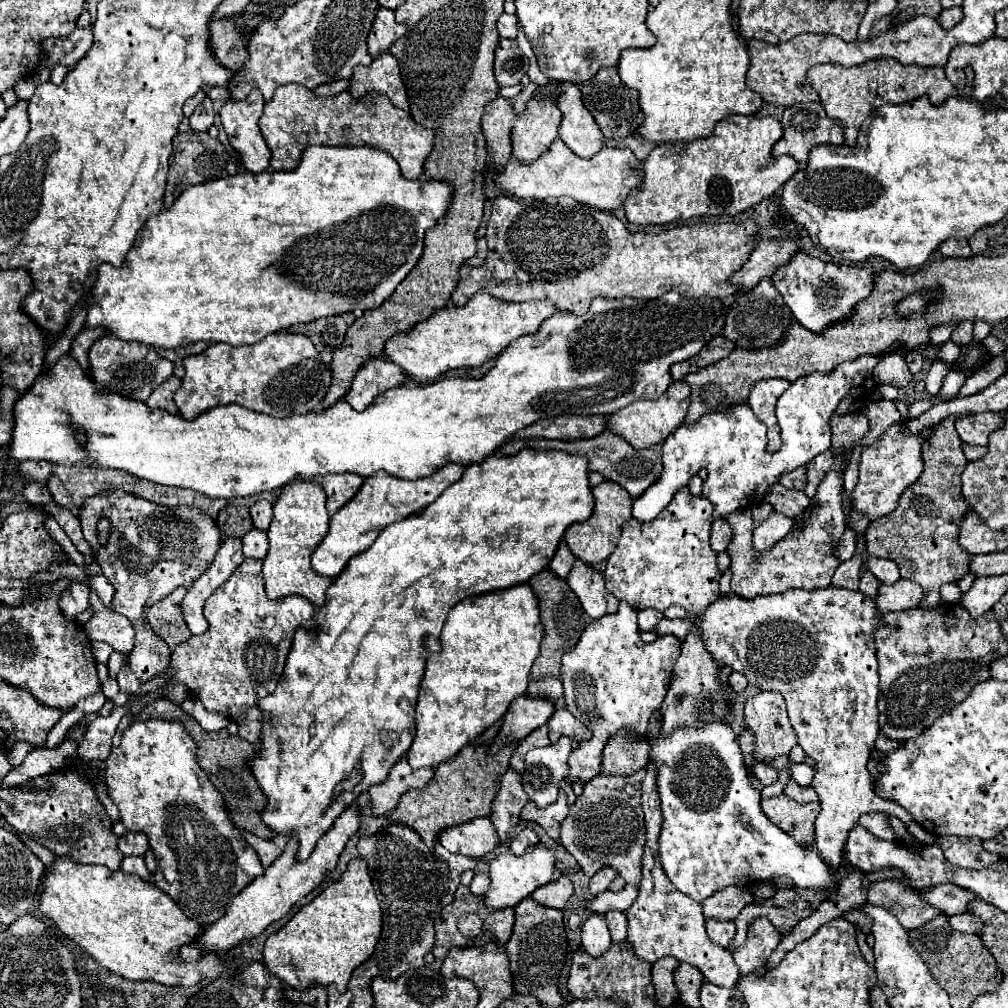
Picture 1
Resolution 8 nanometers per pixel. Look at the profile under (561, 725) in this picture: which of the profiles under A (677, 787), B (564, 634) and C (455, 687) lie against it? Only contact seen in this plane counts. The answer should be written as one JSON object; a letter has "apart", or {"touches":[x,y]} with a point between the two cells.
{"A":"apart","B":"apart","C":"apart"}

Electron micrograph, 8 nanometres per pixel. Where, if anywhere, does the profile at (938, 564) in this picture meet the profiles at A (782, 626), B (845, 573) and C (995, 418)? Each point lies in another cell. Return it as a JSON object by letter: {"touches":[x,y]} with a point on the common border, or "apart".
{"A":{"touches":[917,585]},"B":{"touches":[865,543]},"C":{"touches":[957,432]}}

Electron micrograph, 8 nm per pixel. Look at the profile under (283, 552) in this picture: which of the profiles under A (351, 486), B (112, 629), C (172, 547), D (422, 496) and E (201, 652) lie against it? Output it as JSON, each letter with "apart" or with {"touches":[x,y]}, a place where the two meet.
{"A":{"touches":[325,497]},"B":"apart","C":"apart","D":{"touches":[313,552]},"E":{"touches":[284,595]}}

